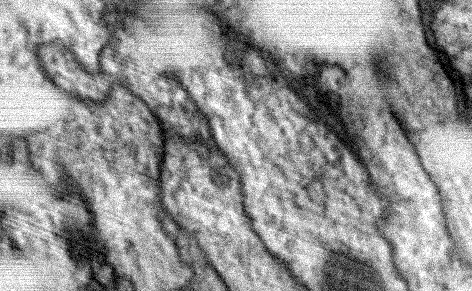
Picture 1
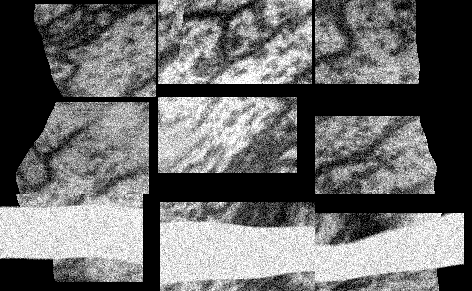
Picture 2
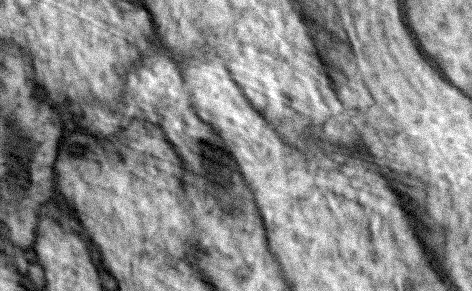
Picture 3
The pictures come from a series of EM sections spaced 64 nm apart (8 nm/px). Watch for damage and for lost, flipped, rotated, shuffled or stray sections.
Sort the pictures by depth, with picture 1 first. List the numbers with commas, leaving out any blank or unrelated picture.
1, 2, 3

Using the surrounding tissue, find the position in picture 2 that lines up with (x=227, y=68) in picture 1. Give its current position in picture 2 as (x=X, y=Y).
(x=306, y=67)

